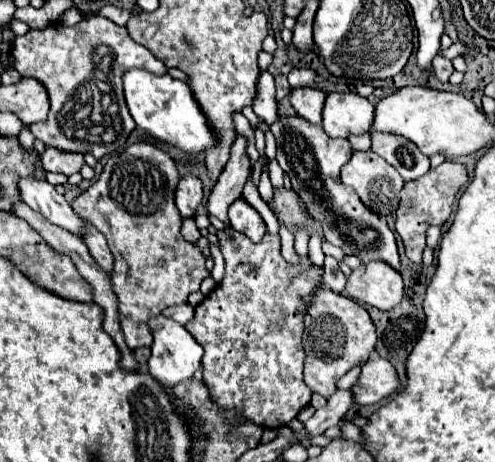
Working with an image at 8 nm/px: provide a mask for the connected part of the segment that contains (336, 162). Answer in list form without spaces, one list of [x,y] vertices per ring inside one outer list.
[[[278,117],[270,129],[278,141],[278,165],[290,175],[292,189],[304,201],[308,213],[320,221],[326,241],[340,247],[344,255],[356,255],[362,263],[384,261],[400,273],[402,265],[396,239],[386,219],[370,211],[356,191],[340,181],[340,169],[352,157],[350,143],[344,139],[328,139],[320,125],[312,125],[302,117]]]

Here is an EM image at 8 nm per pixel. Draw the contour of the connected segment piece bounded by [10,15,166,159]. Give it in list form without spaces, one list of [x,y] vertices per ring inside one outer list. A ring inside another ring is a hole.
[[[92,15],[82,19],[74,27],[66,27],[62,23],[48,25],[46,29],[32,29],[24,37],[16,37],[10,49],[10,57],[14,59],[14,69],[22,77],[38,79],[50,99],[50,111],[46,121],[32,123],[32,135],[44,143],[44,147],[54,147],[58,151],[68,153],[92,153],[96,159],[110,155],[124,147],[128,135],[134,131],[136,123],[128,113],[120,75],[124,69],[148,69],[152,73],[164,75],[166,67],[160,59],[156,59],[148,49],[132,41],[124,27],[118,27],[106,17]],[[108,95],[108,109],[104,109],[104,97]],[[106,113],[106,119],[116,121],[118,125],[106,127],[100,125],[98,117]]]

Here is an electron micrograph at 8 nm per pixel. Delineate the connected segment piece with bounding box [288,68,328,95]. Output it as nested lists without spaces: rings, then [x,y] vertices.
[[[293,68],[290,73],[288,73],[288,83],[292,87],[312,87],[312,89],[320,89],[322,93],[328,95],[328,89],[324,87],[318,87],[316,81],[314,81],[316,73],[310,68]]]

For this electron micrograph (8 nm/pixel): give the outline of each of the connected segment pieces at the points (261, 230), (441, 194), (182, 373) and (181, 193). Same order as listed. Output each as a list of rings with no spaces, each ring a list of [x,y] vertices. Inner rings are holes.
[[[236,199],[230,205],[230,225],[232,225],[232,229],[250,237],[250,241],[254,241],[254,243],[260,241],[266,233],[266,225],[264,225],[262,217],[244,199]]]
[[[444,161],[436,169],[430,169],[424,177],[404,183],[400,193],[400,205],[396,209],[396,233],[402,237],[406,255],[414,263],[422,263],[422,251],[426,247],[426,229],[430,225],[444,225],[452,213],[456,193],[468,183],[468,171],[462,163]]]
[[[158,315],[158,317],[152,317],[148,321],[148,327],[152,331],[152,355],[148,359],[148,371],[150,375],[162,383],[164,387],[174,387],[176,383],[184,381],[184,379],[190,379],[194,377],[196,369],[200,367],[200,359],[202,359],[202,347],[196,343],[196,339],[192,339],[192,335],[186,331],[184,325],[164,317],[164,315]]]
[[[184,175],[176,187],[176,207],[182,217],[192,217],[202,203],[202,181],[194,175]]]

